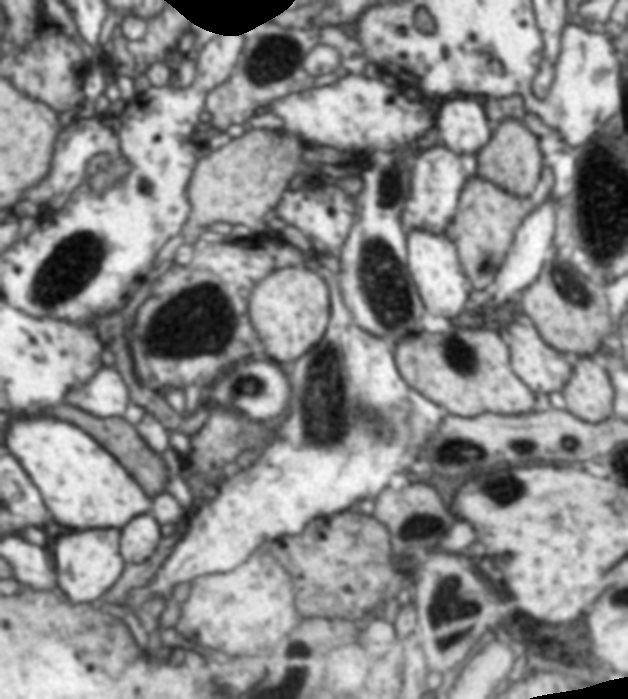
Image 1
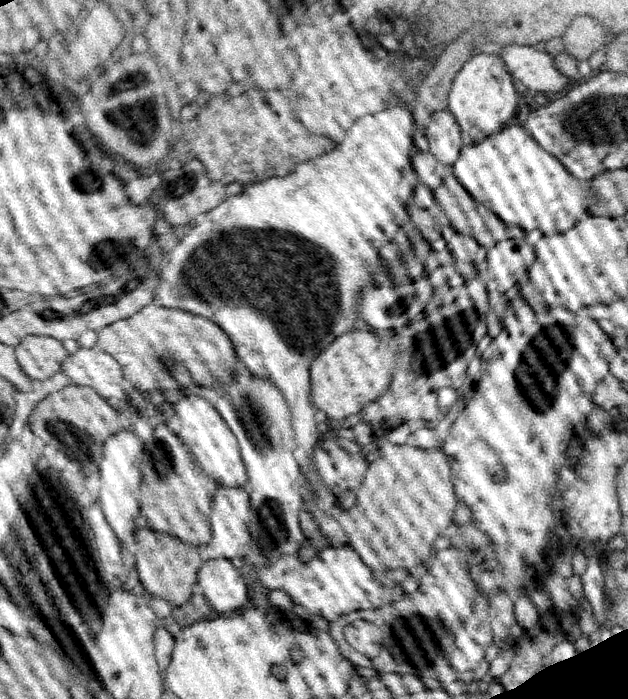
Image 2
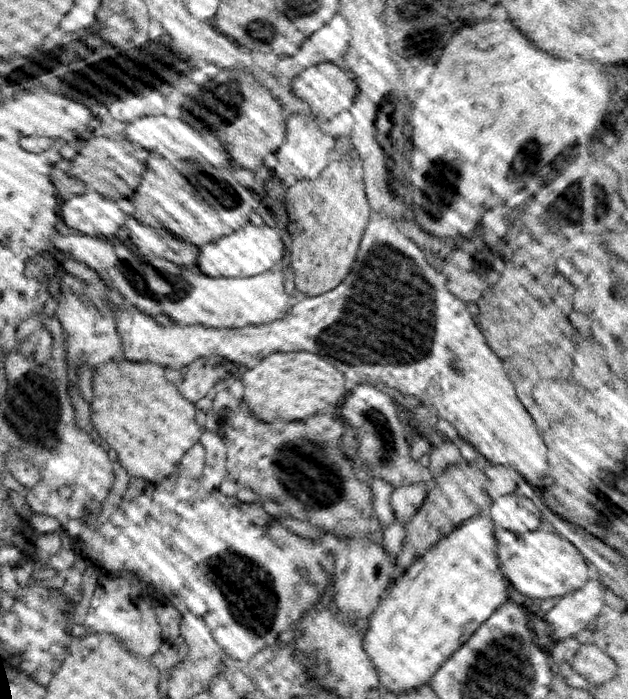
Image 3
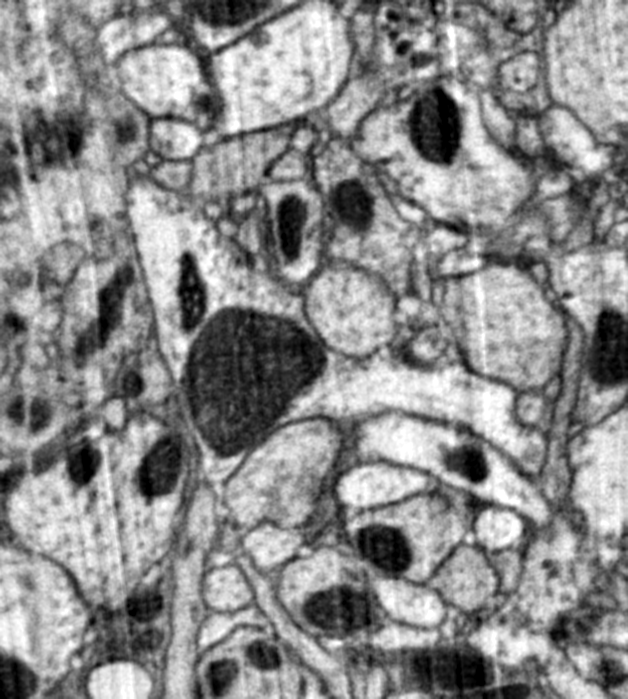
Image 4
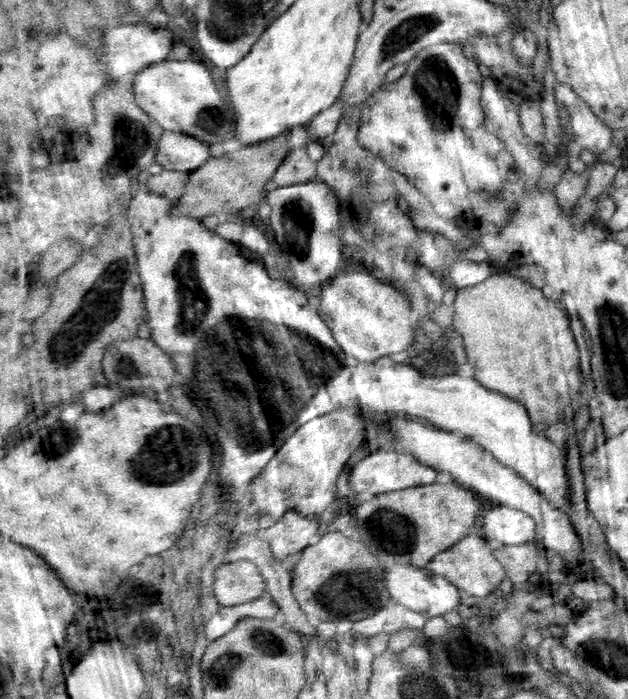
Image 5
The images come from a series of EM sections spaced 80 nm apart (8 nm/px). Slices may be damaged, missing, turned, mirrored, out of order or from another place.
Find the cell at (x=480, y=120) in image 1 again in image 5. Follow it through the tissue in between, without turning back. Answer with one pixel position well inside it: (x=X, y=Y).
(x=505, y=526)

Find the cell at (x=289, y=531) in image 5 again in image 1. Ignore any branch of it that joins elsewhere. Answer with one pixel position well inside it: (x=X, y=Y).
(x=542, y=367)

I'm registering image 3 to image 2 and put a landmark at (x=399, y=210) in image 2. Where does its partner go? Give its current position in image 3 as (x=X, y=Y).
(x=465, y=429)

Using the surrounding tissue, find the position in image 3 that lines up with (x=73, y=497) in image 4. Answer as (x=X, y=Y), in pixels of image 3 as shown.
(x=533, y=132)

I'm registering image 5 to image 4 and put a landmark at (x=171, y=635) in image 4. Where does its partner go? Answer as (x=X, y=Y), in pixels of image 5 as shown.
(x=168, y=631)

